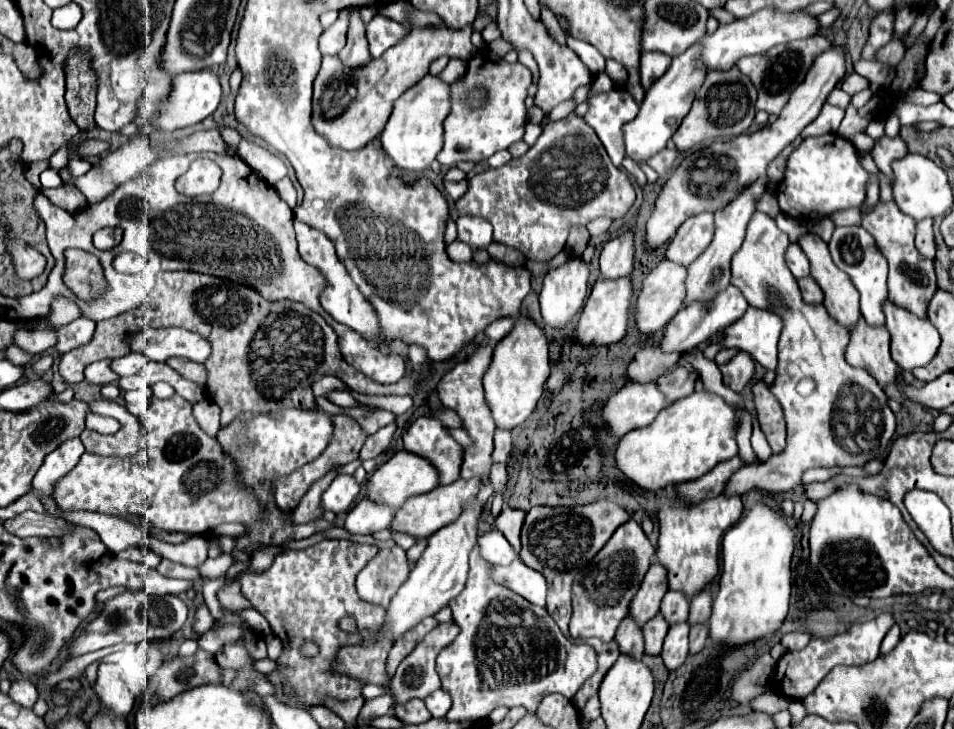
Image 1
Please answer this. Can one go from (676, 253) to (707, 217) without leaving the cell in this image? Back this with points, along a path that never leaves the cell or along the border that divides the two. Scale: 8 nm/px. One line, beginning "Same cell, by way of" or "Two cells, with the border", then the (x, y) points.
Same cell, by way of (680, 243)

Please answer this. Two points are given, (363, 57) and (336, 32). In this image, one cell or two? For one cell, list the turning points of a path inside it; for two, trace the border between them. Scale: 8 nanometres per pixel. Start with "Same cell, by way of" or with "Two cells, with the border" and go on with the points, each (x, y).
Two cells, with the border (339, 55), (339, 52), (341, 52), (341, 50), (343, 50), (343, 48), (346, 46), (346, 35), (348, 34), (349, 27), (347, 10)

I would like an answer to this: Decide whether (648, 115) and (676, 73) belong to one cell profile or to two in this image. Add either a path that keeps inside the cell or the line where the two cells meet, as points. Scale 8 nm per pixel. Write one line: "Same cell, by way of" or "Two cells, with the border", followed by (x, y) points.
Same cell, by way of (655, 114), (662, 86)

